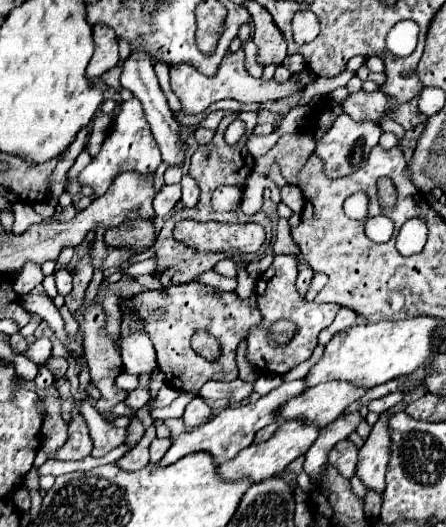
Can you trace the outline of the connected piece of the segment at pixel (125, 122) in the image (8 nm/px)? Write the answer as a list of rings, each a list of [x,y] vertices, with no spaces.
[[[133,97],[128,102],[122,102],[120,112],[114,120],[114,128],[108,132],[102,150],[98,152],[96,158],[92,158],[92,162],[78,174],[78,182],[80,186],[88,184],[94,188],[94,198],[102,196],[108,186],[112,184],[112,180],[116,178],[116,174],[126,172],[126,170],[138,170],[138,172],[154,172],[158,168],[158,164],[162,163],[161,152],[150,132],[150,126],[144,118],[142,106],[138,99]]]

